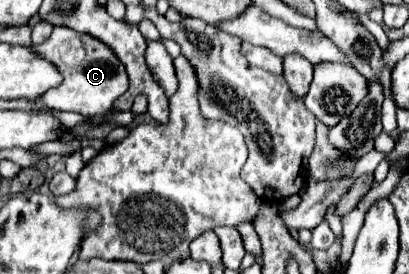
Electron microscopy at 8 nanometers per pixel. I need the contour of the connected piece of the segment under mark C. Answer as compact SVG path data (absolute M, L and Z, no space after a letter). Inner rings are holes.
M54 26L52 36L44 44L32 48L46 60L54 62L60 68L60 74L64 76L60 86L48 90L42 96L44 104L52 110L70 110L80 112L84 116L106 114L112 110L112 102L128 90L128 74L120 58L114 56L114 52L106 44L100 44L100 40L88 34L72 32L64 26Z

